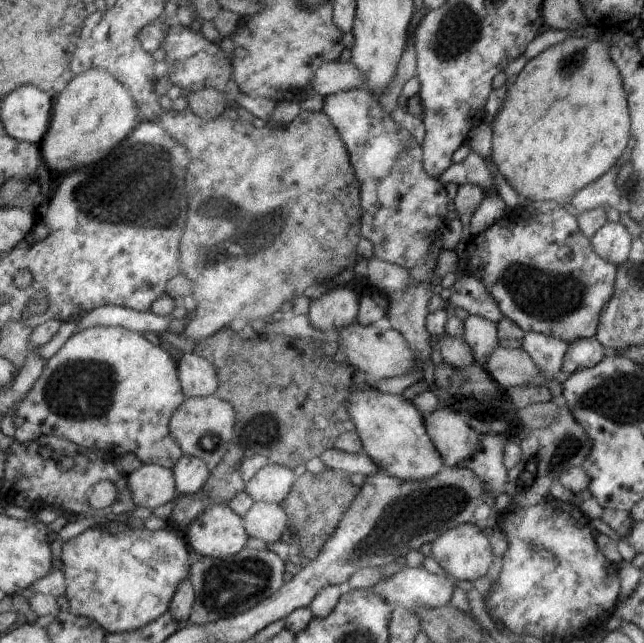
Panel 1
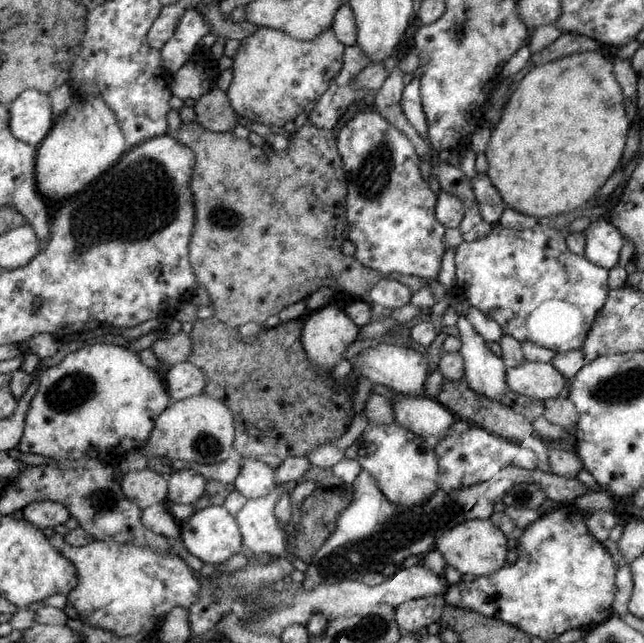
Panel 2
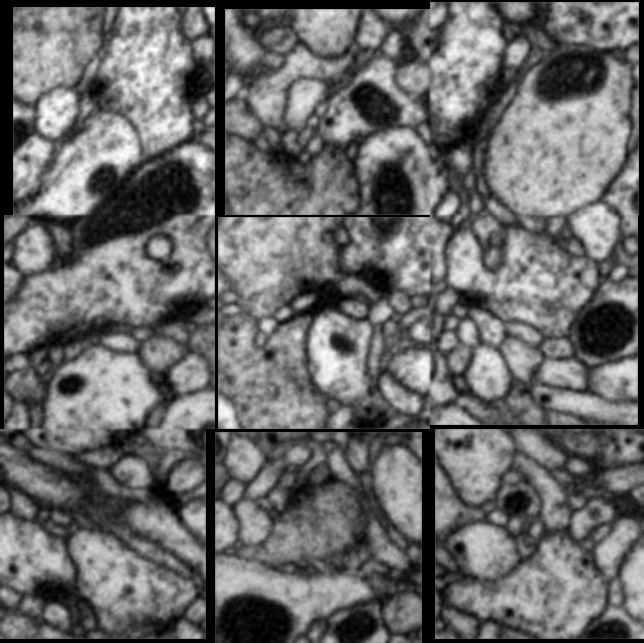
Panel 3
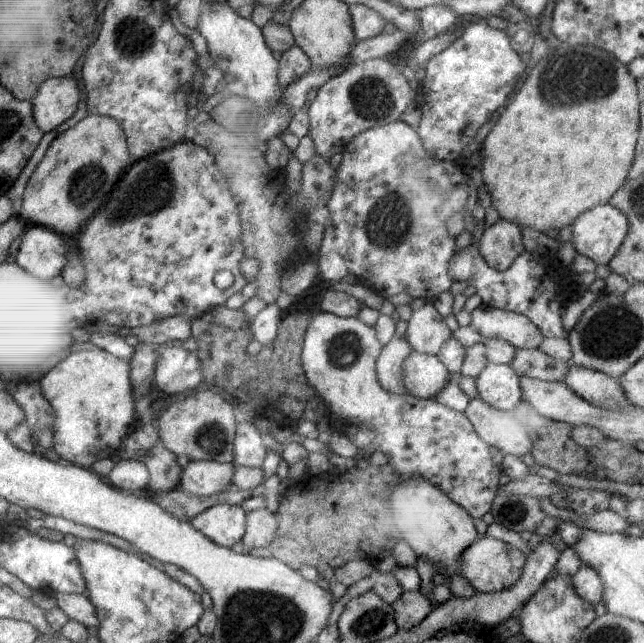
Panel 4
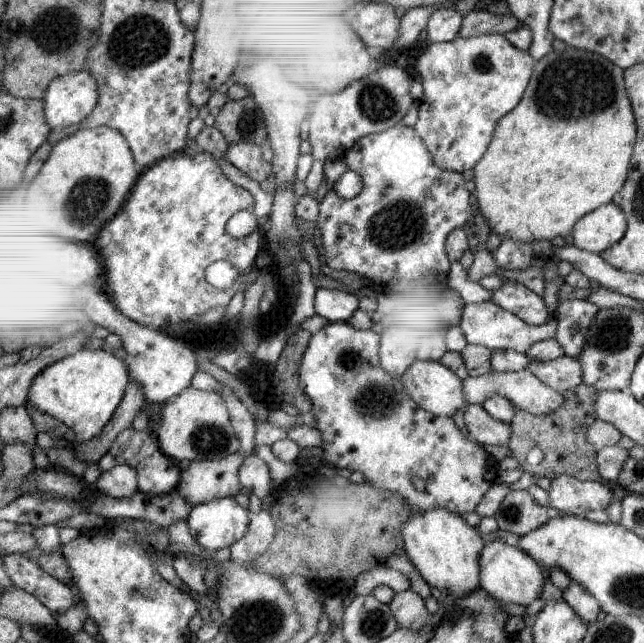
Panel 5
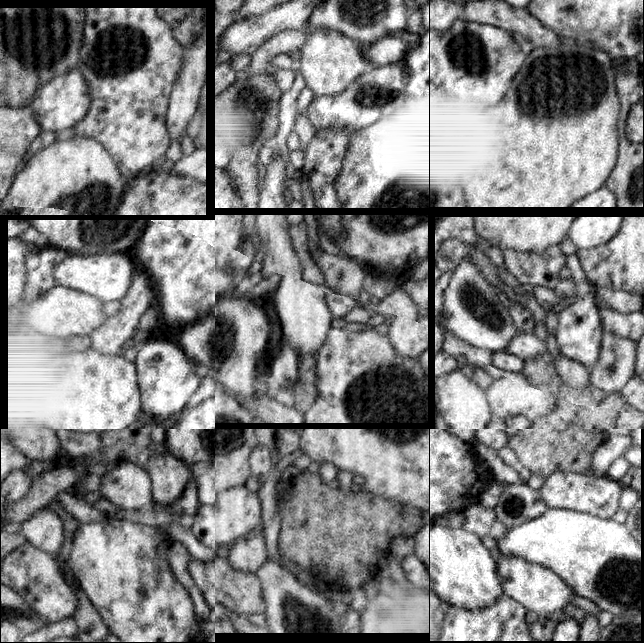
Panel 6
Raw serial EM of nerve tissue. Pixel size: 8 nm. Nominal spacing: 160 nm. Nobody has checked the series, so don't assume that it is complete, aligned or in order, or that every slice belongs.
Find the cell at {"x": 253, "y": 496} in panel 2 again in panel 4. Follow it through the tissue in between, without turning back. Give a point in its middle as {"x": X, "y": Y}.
{"x": 249, "y": 452}

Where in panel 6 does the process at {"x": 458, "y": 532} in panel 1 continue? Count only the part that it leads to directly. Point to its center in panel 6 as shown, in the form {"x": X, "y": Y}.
{"x": 540, "y": 590}

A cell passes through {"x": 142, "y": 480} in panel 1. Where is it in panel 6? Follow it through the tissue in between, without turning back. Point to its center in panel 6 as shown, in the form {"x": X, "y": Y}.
{"x": 127, "y": 486}

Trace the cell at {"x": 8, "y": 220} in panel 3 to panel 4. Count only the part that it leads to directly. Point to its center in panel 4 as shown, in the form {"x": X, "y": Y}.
{"x": 0, "y": 240}

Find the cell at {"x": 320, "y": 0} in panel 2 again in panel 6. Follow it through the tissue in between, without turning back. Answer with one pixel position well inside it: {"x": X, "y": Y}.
{"x": 330, "y": 62}

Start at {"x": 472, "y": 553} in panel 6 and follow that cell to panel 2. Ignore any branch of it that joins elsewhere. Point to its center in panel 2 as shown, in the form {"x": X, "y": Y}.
{"x": 407, "y": 470}

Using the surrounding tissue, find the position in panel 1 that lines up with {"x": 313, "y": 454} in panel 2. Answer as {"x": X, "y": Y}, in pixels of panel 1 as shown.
{"x": 318, "y": 448}

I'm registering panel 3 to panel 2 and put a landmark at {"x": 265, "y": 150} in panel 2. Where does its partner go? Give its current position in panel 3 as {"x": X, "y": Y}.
{"x": 280, "y": 152}

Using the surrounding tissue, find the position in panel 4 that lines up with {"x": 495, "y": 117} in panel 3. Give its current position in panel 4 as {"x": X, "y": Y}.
{"x": 500, "y": 116}

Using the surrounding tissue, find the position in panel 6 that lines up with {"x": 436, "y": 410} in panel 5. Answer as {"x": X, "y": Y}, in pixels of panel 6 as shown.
{"x": 452, "y": 415}

